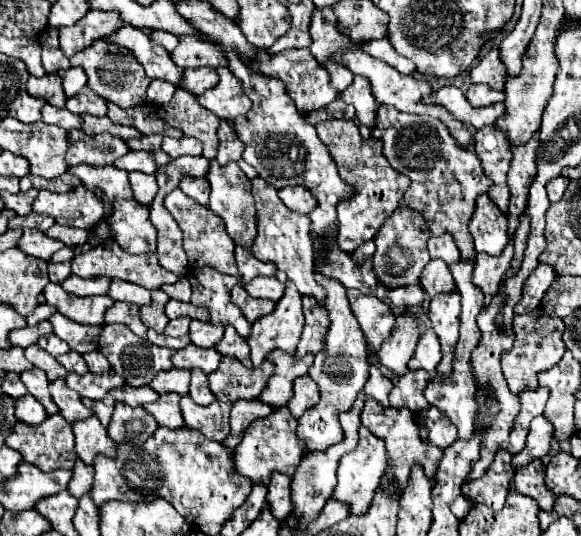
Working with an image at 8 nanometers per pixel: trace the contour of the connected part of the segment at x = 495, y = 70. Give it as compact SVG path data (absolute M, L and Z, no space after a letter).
M489 50L471 70L471 82L473 84L487 84L495 90L503 90L507 72L503 70L503 62L499 60L499 50Z

